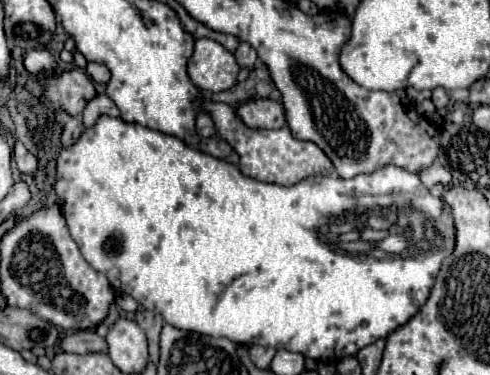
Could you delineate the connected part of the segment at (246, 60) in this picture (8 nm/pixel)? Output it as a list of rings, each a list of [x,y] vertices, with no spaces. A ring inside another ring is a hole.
[[[241,42],[239,48],[237,48],[237,52],[235,52],[235,58],[237,58],[237,64],[239,64],[239,66],[253,70],[253,66],[255,66],[253,60],[257,60],[257,54],[255,54],[255,50],[253,50],[249,44]]]

